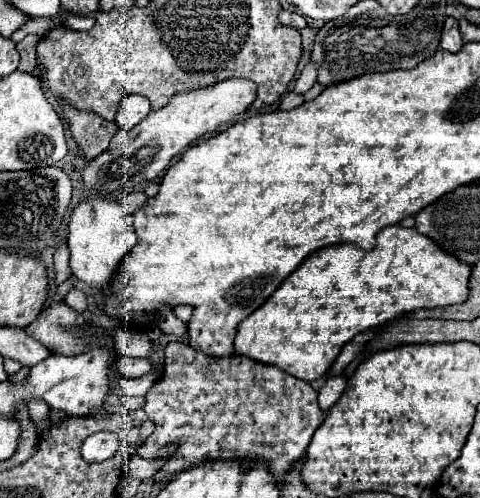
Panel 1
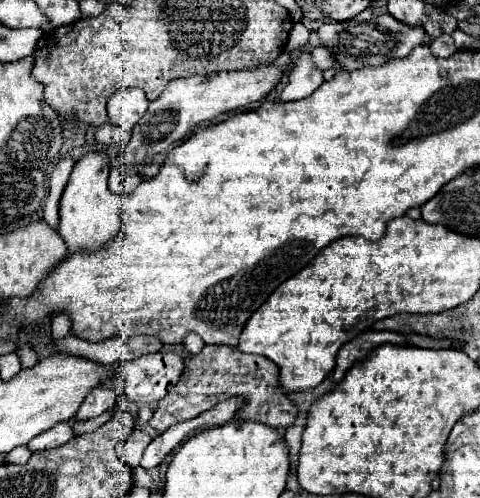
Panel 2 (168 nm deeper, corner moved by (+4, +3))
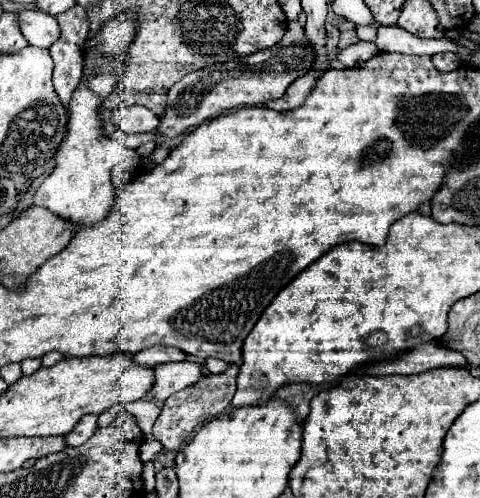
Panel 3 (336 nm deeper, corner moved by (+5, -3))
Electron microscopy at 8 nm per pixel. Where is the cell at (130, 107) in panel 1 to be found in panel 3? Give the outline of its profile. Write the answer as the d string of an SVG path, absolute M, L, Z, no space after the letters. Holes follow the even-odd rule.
M125 106L113 110L113 122L119 130L125 134L139 134L139 132L151 132L157 126L157 116L145 108L145 106Z

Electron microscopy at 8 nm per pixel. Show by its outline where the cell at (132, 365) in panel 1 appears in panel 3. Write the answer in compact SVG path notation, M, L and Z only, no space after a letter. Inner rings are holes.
M167 362L153 366L153 386L147 392L157 402L165 402L171 394L187 388L189 384L195 384L197 378L203 376L203 368L197 362Z

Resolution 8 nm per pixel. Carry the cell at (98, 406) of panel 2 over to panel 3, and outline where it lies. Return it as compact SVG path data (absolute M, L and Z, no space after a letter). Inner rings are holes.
M85 414L77 422L77 426L65 436L65 440L69 446L81 446L83 442L87 442L93 436L95 430L97 430L97 414Z

